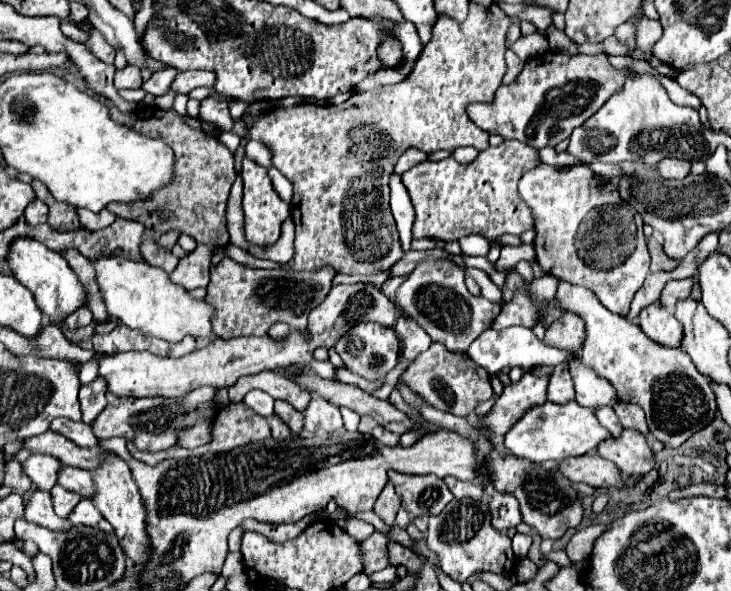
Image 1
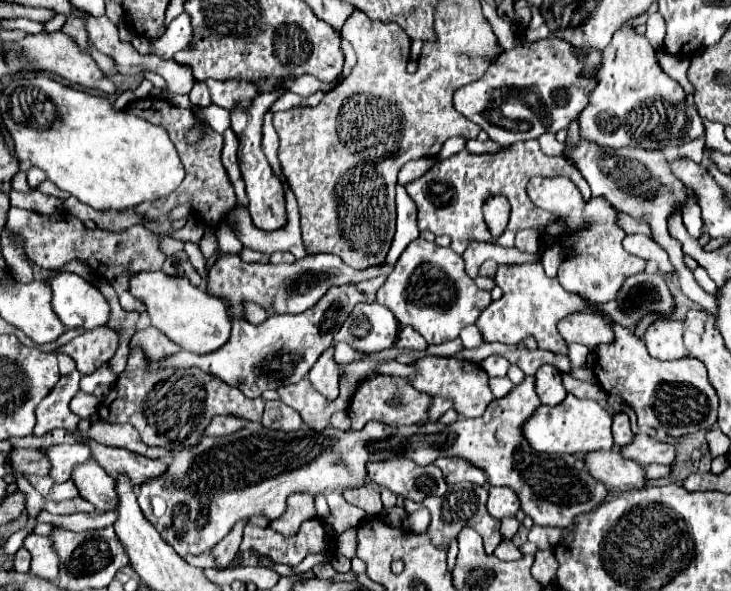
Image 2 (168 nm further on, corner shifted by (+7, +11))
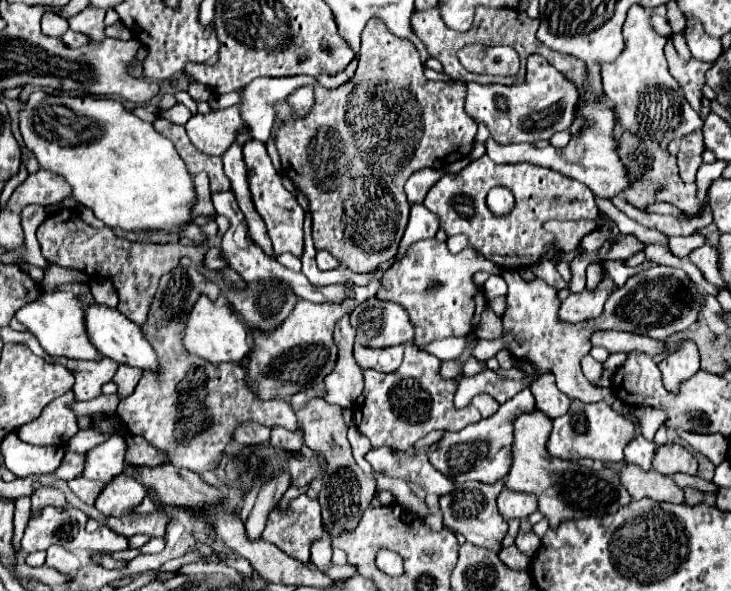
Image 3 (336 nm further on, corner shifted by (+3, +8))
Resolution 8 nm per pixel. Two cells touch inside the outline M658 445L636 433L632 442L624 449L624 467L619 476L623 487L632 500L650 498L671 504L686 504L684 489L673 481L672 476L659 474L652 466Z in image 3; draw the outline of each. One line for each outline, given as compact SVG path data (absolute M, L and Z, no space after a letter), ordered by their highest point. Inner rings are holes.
M640 432L636 433L634 440L624 449L624 462L635 464L645 471L654 471L652 463L657 450L658 445L655 442L646 440Z
M629 463L624 464L619 476L621 484L629 491L632 500L650 498L659 502L686 504L684 489L675 484L672 476L645 471Z

